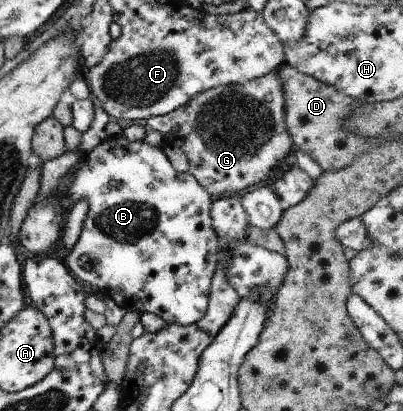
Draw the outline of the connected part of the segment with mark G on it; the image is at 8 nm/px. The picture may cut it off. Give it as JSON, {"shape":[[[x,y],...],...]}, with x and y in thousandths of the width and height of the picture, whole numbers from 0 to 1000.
{"shape":[[[685,170],[667,175],[660,185],[638,190],[635,195],[623,195],[620,200],[598,207],[546,207],[536,214],[524,214],[511,224],[496,226],[491,234],[484,234],[476,243],[469,243],[464,253],[439,263],[424,275],[372,285],[365,294],[360,294],[357,304],[367,314],[395,321],[395,328],[404,331],[409,338],[407,353],[417,353],[419,358],[434,363],[447,363],[449,370],[454,370],[454,377],[467,392],[467,423],[474,423],[474,428],[484,433],[484,440],[494,448],[494,455],[504,457],[504,465],[511,465],[519,479],[548,477],[548,472],[568,472],[568,467],[593,474],[605,462],[613,462],[625,453],[653,448],[660,436],[667,436],[665,426],[675,418],[675,414],[687,406],[687,399],[692,397],[690,389],[710,384],[727,363],[720,333],[710,321],[710,309],[705,307],[700,202],[692,197]]]}

